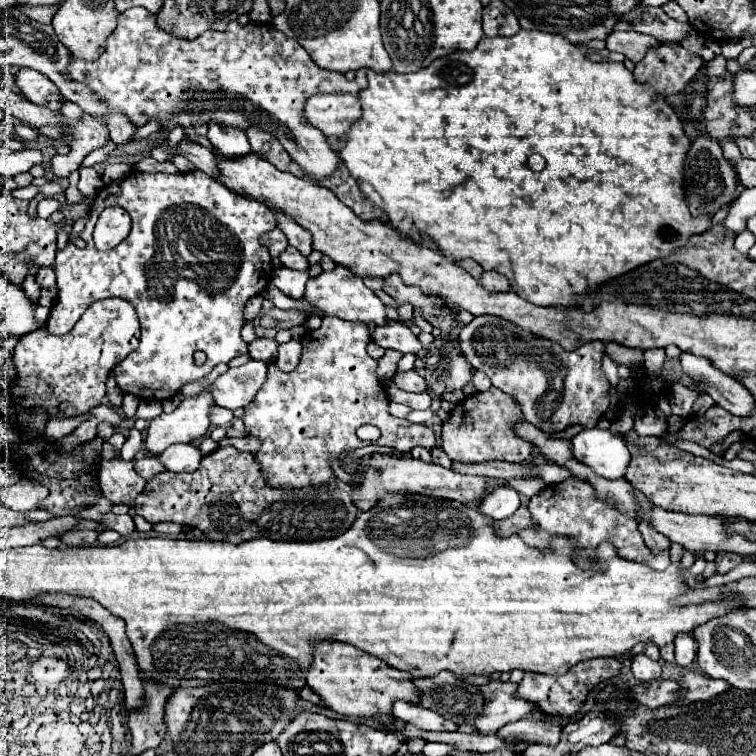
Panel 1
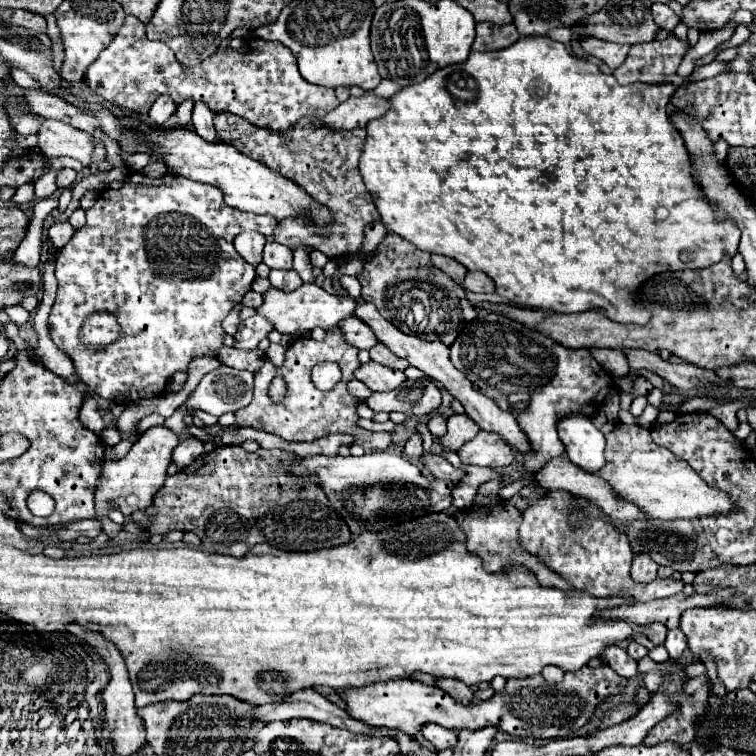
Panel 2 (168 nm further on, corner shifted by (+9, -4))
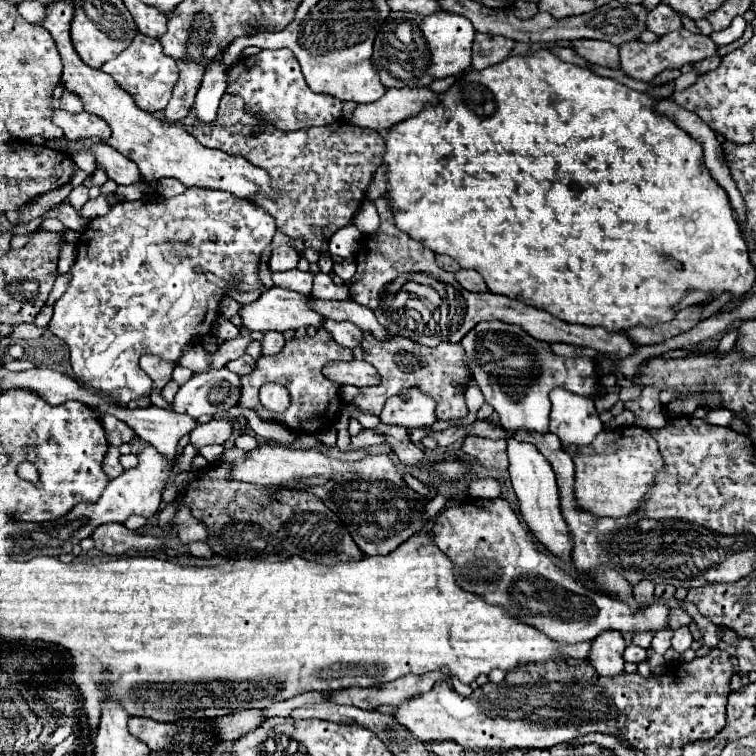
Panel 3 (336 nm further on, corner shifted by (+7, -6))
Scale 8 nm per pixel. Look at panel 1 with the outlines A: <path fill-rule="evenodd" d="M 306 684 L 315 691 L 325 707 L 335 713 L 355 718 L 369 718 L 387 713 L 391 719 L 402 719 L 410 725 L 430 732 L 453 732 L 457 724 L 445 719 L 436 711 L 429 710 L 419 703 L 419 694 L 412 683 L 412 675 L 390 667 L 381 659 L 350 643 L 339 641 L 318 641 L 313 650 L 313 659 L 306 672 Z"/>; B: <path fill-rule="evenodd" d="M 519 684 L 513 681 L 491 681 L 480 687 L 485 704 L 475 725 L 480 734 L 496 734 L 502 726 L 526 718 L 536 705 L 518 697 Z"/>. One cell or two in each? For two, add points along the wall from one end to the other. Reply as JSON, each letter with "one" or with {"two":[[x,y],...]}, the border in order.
{"A":{"two":[[417,704],[404,699],[397,699],[391,706],[390,715]]},"B":"one"}

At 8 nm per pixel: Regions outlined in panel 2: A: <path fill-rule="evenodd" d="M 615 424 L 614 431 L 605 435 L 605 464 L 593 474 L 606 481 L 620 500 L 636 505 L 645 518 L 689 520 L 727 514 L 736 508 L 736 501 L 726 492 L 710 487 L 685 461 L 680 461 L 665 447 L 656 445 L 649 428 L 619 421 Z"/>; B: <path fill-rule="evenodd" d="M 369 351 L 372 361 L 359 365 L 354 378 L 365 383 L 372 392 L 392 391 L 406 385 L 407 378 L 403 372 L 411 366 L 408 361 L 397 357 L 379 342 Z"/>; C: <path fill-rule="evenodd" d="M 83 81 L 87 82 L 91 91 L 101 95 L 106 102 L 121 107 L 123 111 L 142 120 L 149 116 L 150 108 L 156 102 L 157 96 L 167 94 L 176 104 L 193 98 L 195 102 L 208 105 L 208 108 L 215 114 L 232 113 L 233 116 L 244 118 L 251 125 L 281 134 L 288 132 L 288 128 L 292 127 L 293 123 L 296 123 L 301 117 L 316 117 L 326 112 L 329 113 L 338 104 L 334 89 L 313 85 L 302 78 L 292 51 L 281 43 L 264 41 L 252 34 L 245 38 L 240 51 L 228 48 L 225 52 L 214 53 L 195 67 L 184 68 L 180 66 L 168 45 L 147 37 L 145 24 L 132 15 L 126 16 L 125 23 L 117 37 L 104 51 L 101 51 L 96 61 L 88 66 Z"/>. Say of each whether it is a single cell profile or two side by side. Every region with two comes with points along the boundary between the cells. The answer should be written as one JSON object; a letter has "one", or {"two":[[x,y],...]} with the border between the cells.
{"A":"one","B":{"two":[[372,361],[374,360],[402,372]]},"C":"one"}

